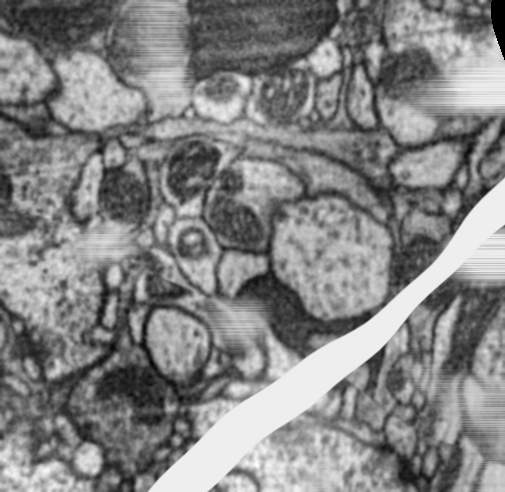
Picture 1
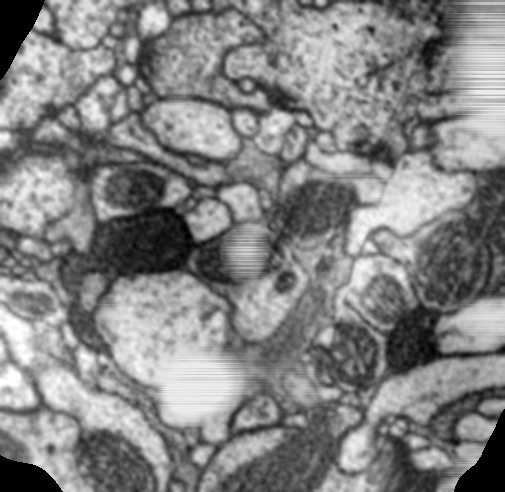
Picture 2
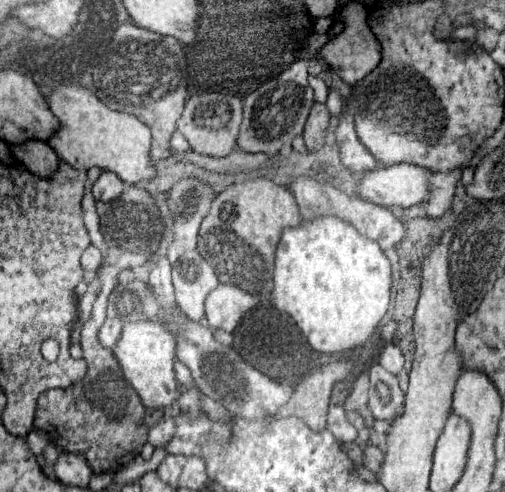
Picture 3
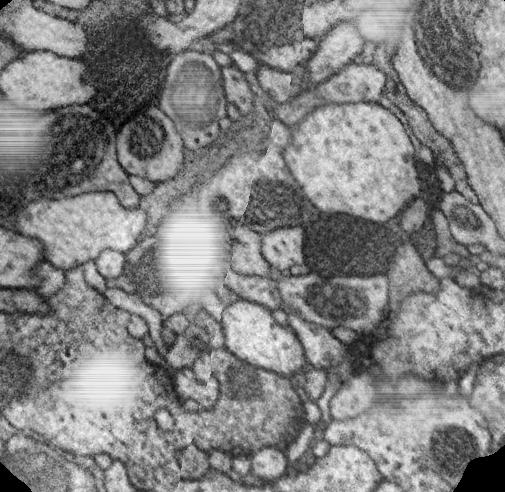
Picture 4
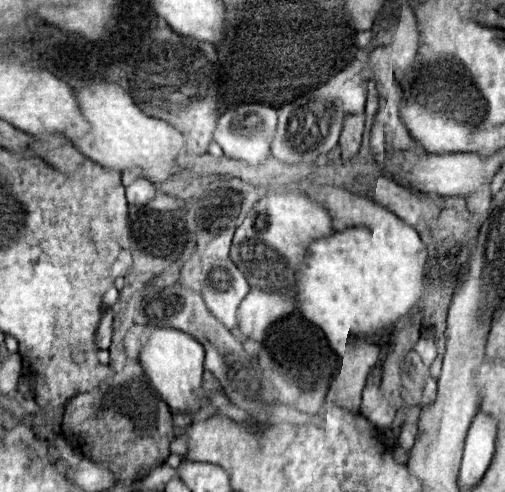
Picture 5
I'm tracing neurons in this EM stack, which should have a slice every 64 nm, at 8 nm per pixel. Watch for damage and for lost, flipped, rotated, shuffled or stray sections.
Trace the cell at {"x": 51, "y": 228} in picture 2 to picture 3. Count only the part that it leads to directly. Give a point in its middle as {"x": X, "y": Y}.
{"x": 310, "y": 400}

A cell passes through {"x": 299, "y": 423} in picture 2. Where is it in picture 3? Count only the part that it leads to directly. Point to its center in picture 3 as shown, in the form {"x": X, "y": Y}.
{"x": 335, "y": 104}

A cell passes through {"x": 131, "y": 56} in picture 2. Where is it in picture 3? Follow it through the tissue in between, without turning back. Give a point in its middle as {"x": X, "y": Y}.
{"x": 99, "y": 483}

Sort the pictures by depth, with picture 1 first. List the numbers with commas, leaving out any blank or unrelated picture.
1, 5, 3, 4, 2

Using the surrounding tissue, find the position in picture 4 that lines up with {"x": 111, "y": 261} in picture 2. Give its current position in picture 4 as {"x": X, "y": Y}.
{"x": 388, "y": 239}

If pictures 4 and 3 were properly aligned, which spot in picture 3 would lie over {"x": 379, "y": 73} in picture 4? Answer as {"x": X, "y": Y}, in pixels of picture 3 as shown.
{"x": 408, "y": 232}

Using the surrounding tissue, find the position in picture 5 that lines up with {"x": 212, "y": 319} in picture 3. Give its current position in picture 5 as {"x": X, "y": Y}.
{"x": 242, "y": 328}

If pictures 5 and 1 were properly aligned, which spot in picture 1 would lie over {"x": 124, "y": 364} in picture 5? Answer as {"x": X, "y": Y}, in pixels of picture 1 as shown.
{"x": 131, "y": 345}

